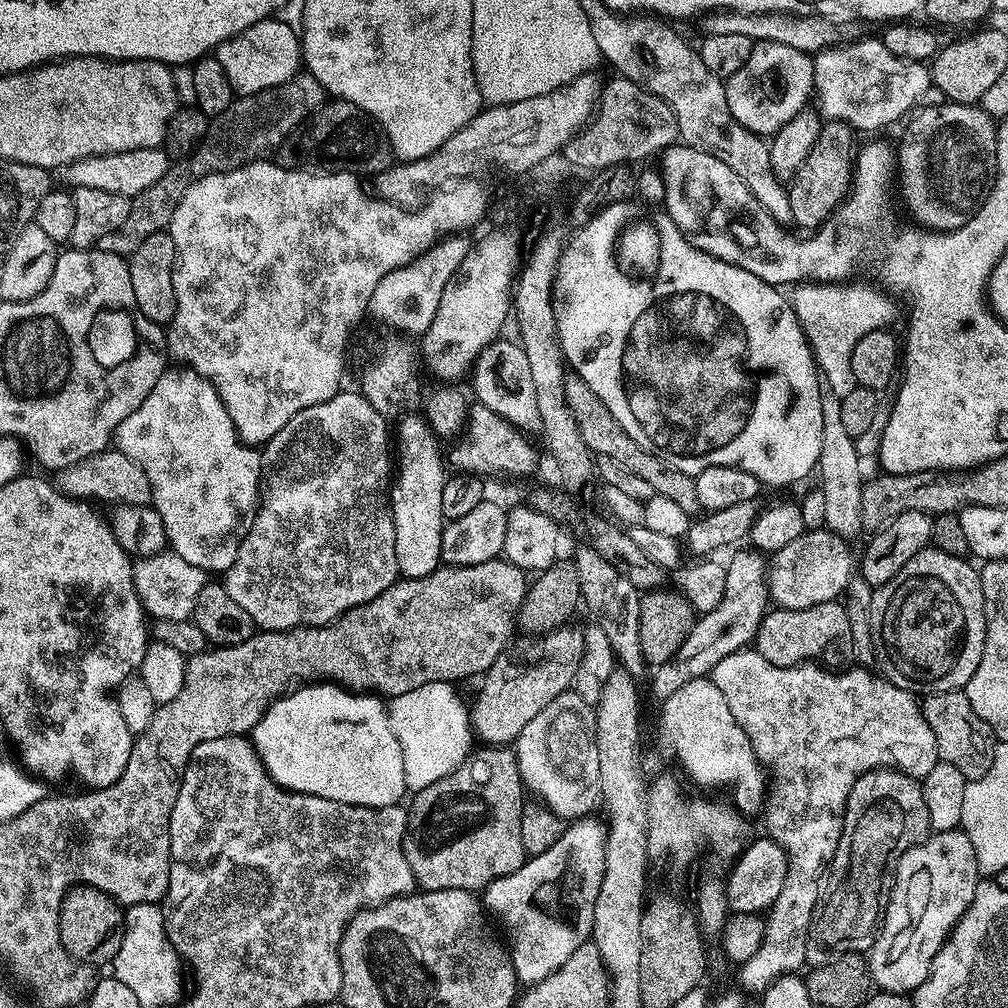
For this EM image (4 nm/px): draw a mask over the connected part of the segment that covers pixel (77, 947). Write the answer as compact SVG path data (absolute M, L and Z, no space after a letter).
M77 886L64 895L60 907L62 946L76 960L93 966L107 965L116 957L122 931L122 908L104 892Z

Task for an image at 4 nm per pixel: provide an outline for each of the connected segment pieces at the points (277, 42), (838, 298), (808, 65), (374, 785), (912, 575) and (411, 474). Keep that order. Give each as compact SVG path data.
M278 18L259 20L241 35L228 39L214 50L216 60L221 63L230 79L233 93L238 96L254 96L266 89L276 88L292 80L299 73L300 41L287 24Z
M797 283L797 288L790 292L790 299L822 379L830 382L832 391L841 400L858 386L854 370L850 370L850 354L854 354L854 346L858 346L858 341L866 338L866 334L888 328L892 308L888 305L889 297L881 291L878 293L870 288L846 288L842 284L820 283Z
M761 40L753 43L750 58L735 74L728 77L724 89L726 102L730 106L730 114L735 123L741 124L747 132L761 138L771 138L780 128L786 126L795 116L805 111L804 103L814 92L813 57L802 50L794 50L794 46L782 46L782 42L766 42Z
M335 682L305 683L273 700L253 726L250 743L273 783L289 792L367 808L400 804L406 796L402 750L388 721L385 701L379 695L361 694Z
M929 546L923 548L918 554L914 554L914 558L910 558L910 562L906 562L906 566L902 566L902 570L898 570L898 574L894 574L894 578L890 578L890 582L886 582L873 591L870 602L869 630L872 635L874 660L880 663L880 668L884 671L881 672L883 679L890 681L894 686L905 688L907 692L913 694L931 694L962 690L970 682L970 678L974 678L974 670L978 670L978 662L982 662L982 650L986 642L986 610L984 609L980 573L977 565L967 564L968 562L965 557L946 554L942 550Z
M404 424L400 428L400 456L398 452L398 467L395 469L395 480L390 488L390 507L394 518L394 554L398 557L400 576L405 580L422 578L442 564L440 462L438 452L432 446L434 433L431 427L420 424Z

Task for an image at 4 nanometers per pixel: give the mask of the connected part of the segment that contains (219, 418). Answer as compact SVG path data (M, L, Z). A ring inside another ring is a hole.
M169 366L164 369L162 378L158 378L154 390L150 390L146 402L142 402L142 406L138 406L138 410L134 410L134 414L130 414L130 418L126 418L126 422L122 422L122 426L118 426L114 444L119 452L126 454L126 458L134 458L134 462L138 462L138 466L142 466L142 470L146 470L146 478L150 478L150 490L152 491L151 507L155 508L156 513L162 518L162 526L166 526L166 536L171 551L178 553L182 558L186 558L186 562L190 562L190 566L198 566L203 572L223 574L227 572L230 566L234 566L234 558L238 558L238 550L248 533L251 532L252 523L256 517L256 509L260 507L262 456L253 445L246 444L240 439L234 422L213 384L202 374L198 374L191 366L176 367L178 368Z

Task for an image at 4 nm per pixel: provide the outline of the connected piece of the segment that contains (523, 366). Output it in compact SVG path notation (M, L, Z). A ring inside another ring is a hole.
M503 339L491 341L485 348L480 349L479 356L475 357L474 388L478 392L477 399L521 433L541 433L542 419L538 412L529 359L515 339Z

